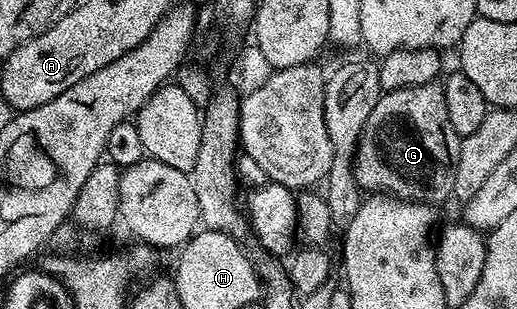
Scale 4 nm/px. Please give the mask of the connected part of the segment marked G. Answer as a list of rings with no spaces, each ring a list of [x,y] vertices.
[[[438,80],[425,83],[421,87],[407,87],[405,89],[393,89],[384,92],[379,98],[377,107],[373,107],[373,115],[365,123],[363,133],[359,137],[359,146],[355,148],[354,174],[355,181],[360,190],[366,191],[371,195],[387,194],[398,197],[400,201],[413,201],[420,205],[438,206],[438,201],[443,201],[446,197],[450,198],[455,192],[455,165],[459,161],[459,147],[461,138],[457,131],[453,131],[453,123],[449,123],[449,110],[445,108],[445,91]]]

